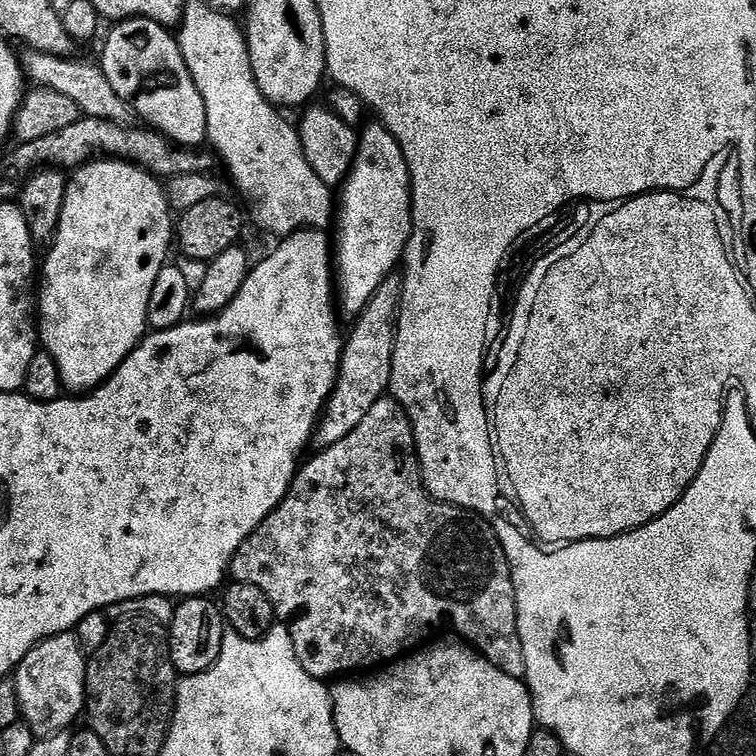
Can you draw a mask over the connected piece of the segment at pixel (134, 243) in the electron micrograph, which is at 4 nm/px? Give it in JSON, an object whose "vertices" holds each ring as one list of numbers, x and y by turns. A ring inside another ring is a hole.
{"vertices":[[97,158,89,160,80,168,75,169,66,180,66,198,62,202,62,216,58,222,56,237,47,249,48,257,42,260,42,275,38,280,38,340,43,351,54,358,58,366,60,380,64,383,64,392,68,394,83,394,104,384,122,366,127,356,140,345,149,331,148,307,150,294,154,290,154,282,158,282,158,274,169,263,168,247,174,244,174,213,168,203,165,185,157,177,150,175,145,168,129,164,127,160,109,160]]}

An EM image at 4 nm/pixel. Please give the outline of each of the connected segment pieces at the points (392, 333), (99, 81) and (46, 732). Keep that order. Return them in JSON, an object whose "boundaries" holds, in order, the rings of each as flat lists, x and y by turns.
{"boundaries":[[[399,275,387,276,359,316,355,317,352,333,347,333,340,353,340,369,332,397,324,406,320,423,316,425,314,444,317,449,342,442,346,434,358,427,358,422,370,414,374,402,385,399,392,386,392,359,396,341,396,319,400,316,402,280]],[[31,50,25,51,25,53,22,56,24,74,35,87,56,90,63,97,70,98,74,102,74,106,78,106,84,116,102,118,119,124,131,125,133,123,134,113,131,106,122,98,118,98,118,94,114,94,114,86,110,86,99,63,92,61,91,64,88,60,51,56,45,52]],[[63,632,42,641,14,673,16,693,20,703,23,723,37,738,52,736,56,732,71,729,76,719,81,719,86,708,86,674,88,660,80,648,78,638,72,632]]]}

